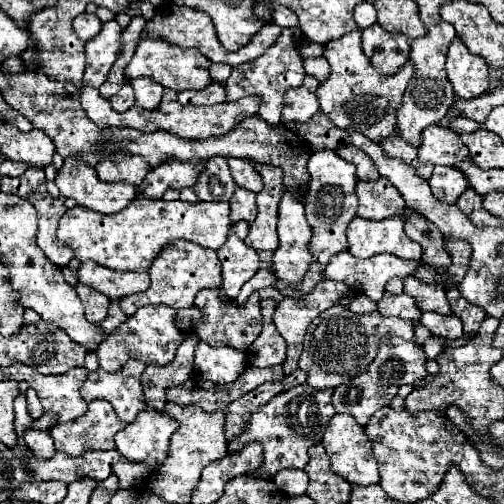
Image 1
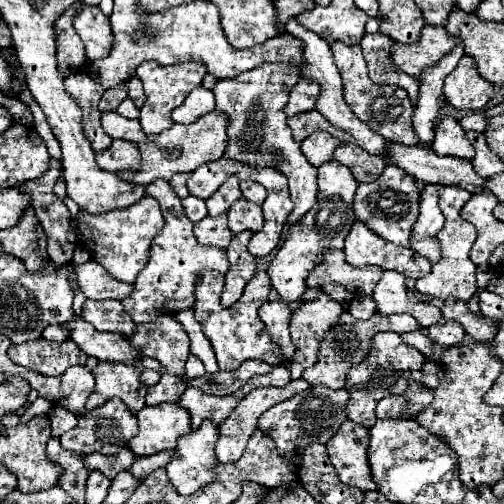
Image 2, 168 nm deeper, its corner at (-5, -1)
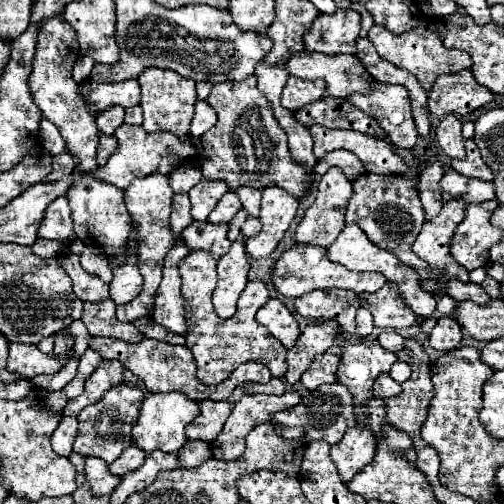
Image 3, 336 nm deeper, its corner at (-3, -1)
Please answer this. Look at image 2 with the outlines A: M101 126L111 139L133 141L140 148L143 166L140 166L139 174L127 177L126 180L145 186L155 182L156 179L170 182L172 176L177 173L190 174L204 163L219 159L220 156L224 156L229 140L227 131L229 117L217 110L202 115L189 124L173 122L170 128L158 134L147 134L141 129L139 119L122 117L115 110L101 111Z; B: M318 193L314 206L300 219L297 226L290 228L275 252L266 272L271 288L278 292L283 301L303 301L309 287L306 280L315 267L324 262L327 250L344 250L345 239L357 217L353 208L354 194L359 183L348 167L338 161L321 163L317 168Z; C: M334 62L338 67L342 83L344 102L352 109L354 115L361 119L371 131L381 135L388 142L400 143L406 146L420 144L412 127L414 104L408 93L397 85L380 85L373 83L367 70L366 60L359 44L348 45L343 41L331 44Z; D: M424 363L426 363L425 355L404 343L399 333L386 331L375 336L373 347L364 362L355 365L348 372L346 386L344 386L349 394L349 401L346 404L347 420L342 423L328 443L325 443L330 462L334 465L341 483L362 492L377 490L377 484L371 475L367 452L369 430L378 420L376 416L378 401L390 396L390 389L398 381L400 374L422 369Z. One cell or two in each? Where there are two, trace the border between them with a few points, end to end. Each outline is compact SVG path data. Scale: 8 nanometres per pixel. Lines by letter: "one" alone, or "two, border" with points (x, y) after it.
A: one
B: one
C: one
D: two, border (347, 419), (350, 418), (368, 430)

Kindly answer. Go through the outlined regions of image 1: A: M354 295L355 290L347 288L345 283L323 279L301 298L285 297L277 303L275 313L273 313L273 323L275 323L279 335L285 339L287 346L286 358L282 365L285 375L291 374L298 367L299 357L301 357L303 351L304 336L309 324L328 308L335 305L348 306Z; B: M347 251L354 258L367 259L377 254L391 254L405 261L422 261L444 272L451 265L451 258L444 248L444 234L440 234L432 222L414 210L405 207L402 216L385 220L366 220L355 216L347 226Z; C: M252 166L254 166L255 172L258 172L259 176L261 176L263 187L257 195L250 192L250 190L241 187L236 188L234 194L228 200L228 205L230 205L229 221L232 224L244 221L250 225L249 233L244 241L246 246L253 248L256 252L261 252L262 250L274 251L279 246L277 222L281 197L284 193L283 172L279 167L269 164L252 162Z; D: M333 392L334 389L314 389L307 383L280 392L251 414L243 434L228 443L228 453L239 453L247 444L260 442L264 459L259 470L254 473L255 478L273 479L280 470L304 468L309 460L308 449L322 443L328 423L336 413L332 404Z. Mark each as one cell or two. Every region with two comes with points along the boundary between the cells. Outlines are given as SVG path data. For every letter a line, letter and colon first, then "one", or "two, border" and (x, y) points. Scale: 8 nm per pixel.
A: one
B: two, border (413, 213), (403, 222), (403, 230), (410, 239), (420, 246), (421, 260)
C: two, border (256, 195), (257, 213), (250, 225)
D: one

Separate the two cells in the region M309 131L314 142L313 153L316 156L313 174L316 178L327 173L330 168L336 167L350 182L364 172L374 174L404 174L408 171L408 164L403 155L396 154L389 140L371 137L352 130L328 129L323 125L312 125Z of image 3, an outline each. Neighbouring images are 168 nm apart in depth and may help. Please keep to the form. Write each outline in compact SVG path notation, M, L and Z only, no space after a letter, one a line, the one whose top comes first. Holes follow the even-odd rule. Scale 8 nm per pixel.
M312 125L309 131L314 142L313 153L316 160L342 149L358 157L367 173L404 174L408 164L403 155L396 154L389 140L371 137L352 130L328 129L323 125Z
M335 149L335 151L330 151L330 153L317 160L312 173L318 178L324 175L324 173L327 173L330 168L334 167L339 169L350 182L366 172L366 169L362 166L362 162L359 162L358 157L349 151Z

